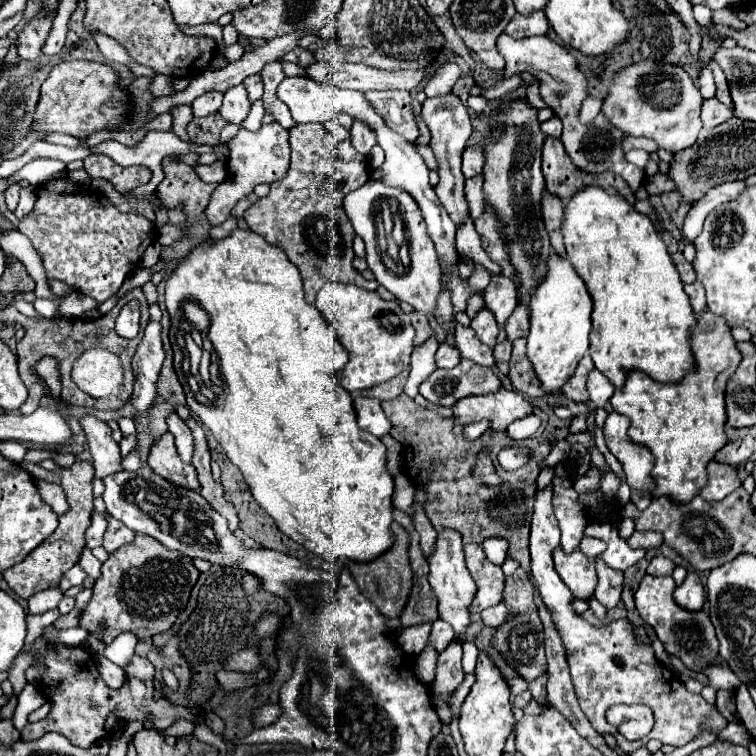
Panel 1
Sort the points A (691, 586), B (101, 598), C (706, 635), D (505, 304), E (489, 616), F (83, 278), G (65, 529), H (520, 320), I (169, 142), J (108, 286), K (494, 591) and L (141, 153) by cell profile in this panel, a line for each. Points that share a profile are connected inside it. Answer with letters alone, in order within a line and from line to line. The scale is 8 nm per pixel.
A
B
C
D
E
F J
G
H
I L
K

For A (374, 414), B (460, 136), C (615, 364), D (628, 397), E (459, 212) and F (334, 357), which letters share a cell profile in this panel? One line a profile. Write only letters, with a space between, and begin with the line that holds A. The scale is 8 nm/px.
A
B E
C
D
F

